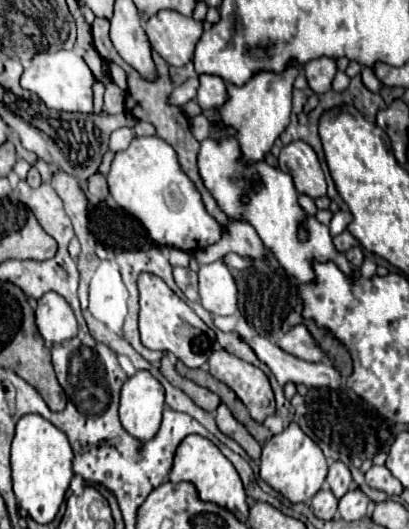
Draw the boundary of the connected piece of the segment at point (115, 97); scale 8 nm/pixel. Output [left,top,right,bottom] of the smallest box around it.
[101,63,125,115]

